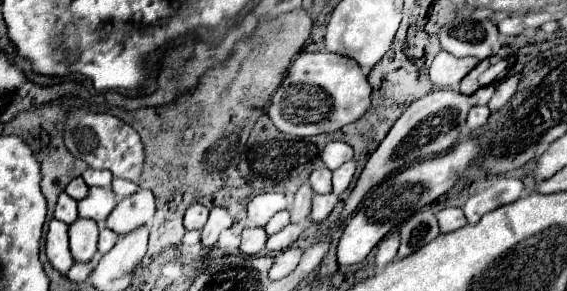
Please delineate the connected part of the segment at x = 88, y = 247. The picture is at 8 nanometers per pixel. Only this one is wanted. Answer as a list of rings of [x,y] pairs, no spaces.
[[[78,219],[70,225],[70,251],[74,261],[88,263],[96,255],[98,225],[92,219]]]

